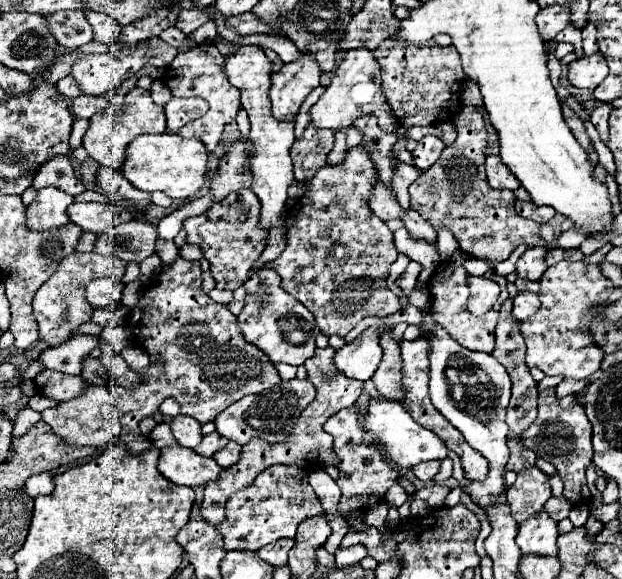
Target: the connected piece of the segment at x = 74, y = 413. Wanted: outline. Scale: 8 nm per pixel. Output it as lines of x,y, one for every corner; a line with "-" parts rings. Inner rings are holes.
86,385
80,397
60,403
52,409
42,411
42,419
52,427
52,431
72,447
108,447
120,437
120,413
116,409
116,399
112,391
104,385

